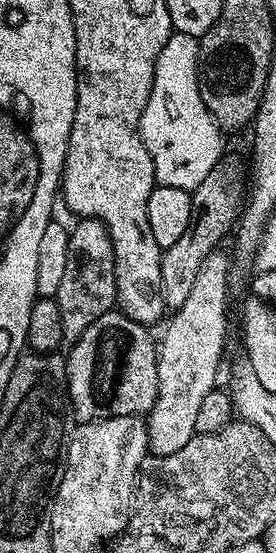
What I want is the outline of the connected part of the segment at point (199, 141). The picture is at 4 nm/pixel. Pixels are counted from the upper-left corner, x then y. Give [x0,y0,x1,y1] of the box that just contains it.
[139,33,224,191]

